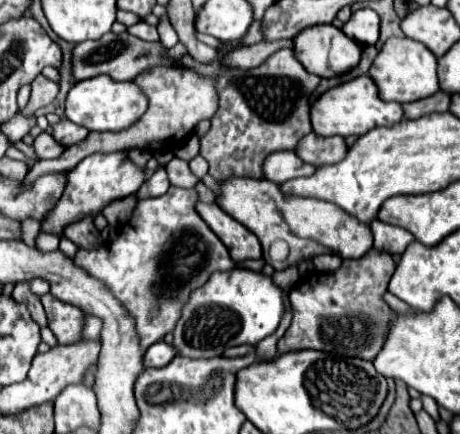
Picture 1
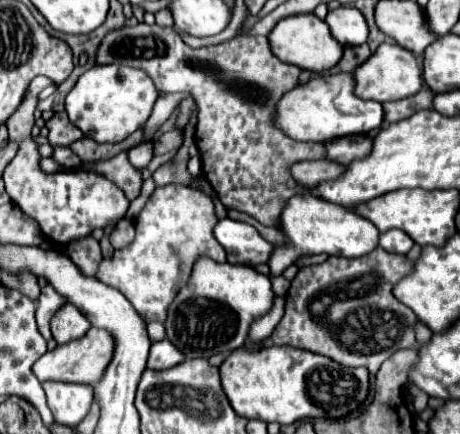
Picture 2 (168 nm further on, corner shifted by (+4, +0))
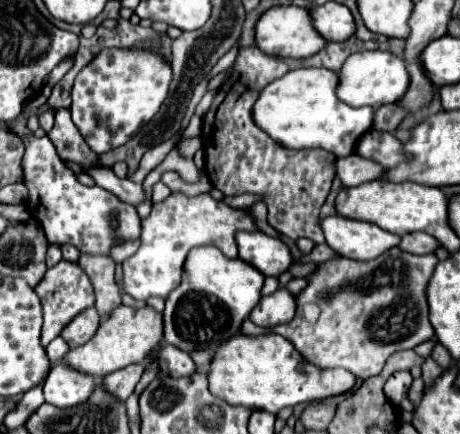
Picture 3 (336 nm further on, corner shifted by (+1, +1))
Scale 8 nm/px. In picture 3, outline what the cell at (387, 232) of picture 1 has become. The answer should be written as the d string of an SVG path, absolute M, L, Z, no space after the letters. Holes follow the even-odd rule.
M414 232L414 234L402 236L400 248L402 248L404 252L410 252L410 254L432 254L436 248L440 248L440 244L438 244L438 240L432 238L430 234Z

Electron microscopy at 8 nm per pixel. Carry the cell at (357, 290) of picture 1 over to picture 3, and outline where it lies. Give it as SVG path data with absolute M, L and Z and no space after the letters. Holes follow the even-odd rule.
M390 248L370 262L336 258L320 264L318 272L308 280L308 288L296 298L298 310L292 322L274 328L258 328L248 318L242 322L244 334L276 332L292 342L292 346L314 366L344 368L358 380L376 376L388 356L398 350L414 348L432 340L432 324L428 320L426 284L434 274L438 258L434 254L416 256ZM314 304L318 316L310 320L306 308Z

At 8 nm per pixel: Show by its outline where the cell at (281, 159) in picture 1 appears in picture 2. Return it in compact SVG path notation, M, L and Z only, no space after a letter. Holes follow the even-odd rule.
M319 159L319 161L299 161L289 167L289 173L299 185L303 185L305 189L311 189L325 179L339 177L341 169L343 169L343 165L339 165L339 163Z

